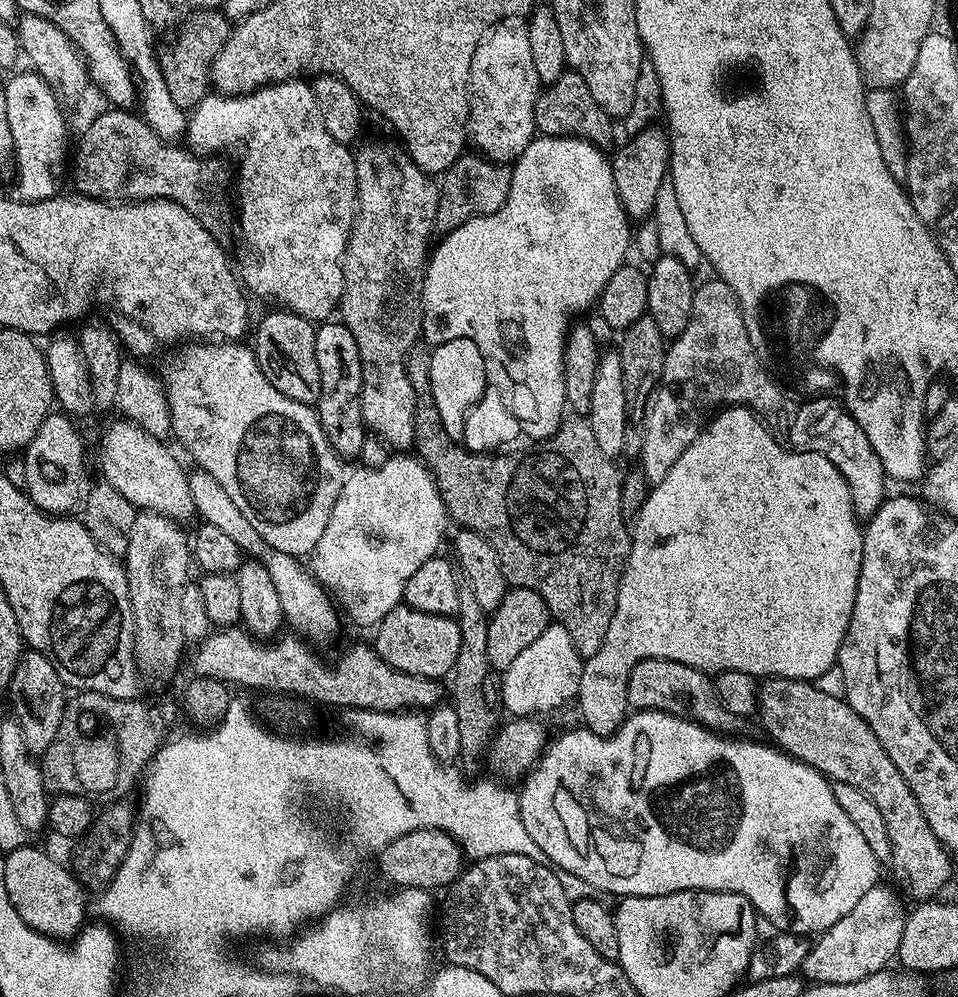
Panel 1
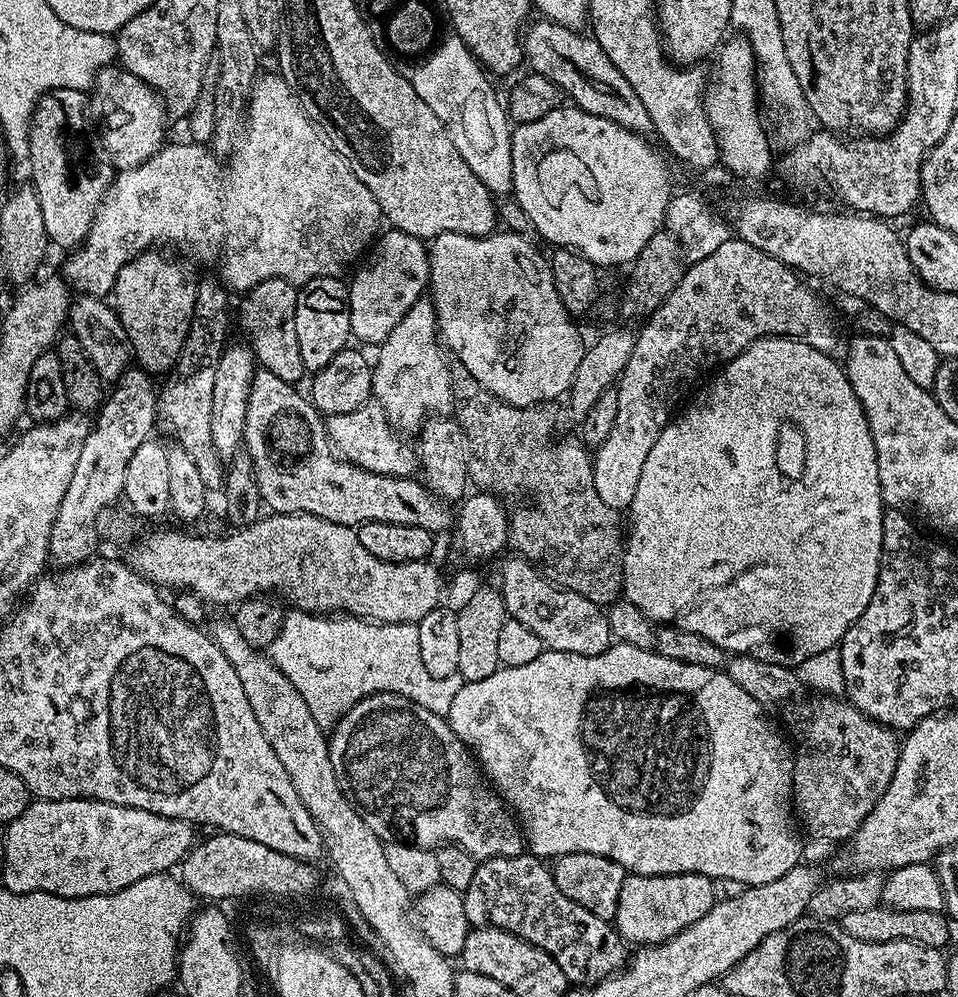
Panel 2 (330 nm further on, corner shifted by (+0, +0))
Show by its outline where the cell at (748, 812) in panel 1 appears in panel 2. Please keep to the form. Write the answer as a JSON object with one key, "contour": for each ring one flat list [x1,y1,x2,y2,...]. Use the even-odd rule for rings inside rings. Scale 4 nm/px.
{"contour":[[616,642,602,654,594,654,593,656,545,650,541,652,538,658,534,658,534,662,526,662,526,666,510,666,509,668,501,666,496,669,494,674,490,674,490,678,482,678,482,682,465,682,462,690,458,690,458,694,454,694,454,702,450,702,450,710,446,719,448,725,454,730,454,734,458,734,458,738,470,749,489,785,499,793,505,805,518,817,518,823,531,855,541,858,555,858,567,852,585,852,586,854,598,854,610,858,622,865,629,873,638,876,673,876,683,872,693,872,694,874,710,876,713,880,734,878,734,882,742,882,746,886,751,886,774,882,774,878,782,878,782,874,786,874,786,870,790,870,802,860,802,839,800,840,799,834,796,833,798,820,794,815,792,803,794,752,789,741,783,735,780,737,772,729,772,724,764,717,764,712,765,709,754,698,750,698,750,694,746,694,746,690,742,690,742,686,738,686,738,682,734,682,734,678,730,678,727,671,719,668,707,668,706,666,690,666,686,662,674,662,674,658,666,658,651,648,639,648]]}

